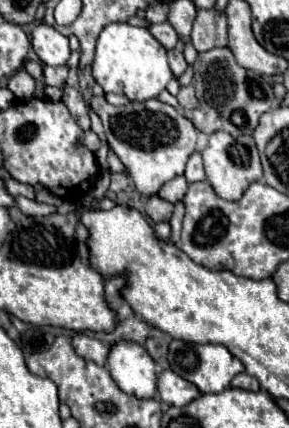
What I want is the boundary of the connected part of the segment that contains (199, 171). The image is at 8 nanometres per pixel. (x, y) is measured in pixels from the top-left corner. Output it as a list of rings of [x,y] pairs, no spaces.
[[[194,153],[190,159],[188,159],[188,165],[186,165],[186,179],[192,183],[192,181],[204,181],[206,179],[206,171],[204,171],[204,165],[202,165],[202,157],[200,153]]]

